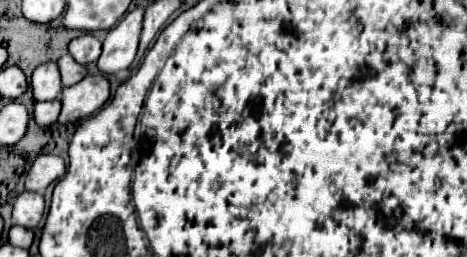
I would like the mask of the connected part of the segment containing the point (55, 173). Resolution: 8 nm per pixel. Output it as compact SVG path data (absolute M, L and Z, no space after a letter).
M42 154L34 160L34 164L26 176L24 188L32 190L32 192L44 192L50 182L58 180L64 174L64 170L66 170L66 166L64 166L62 158L52 156L52 154Z

